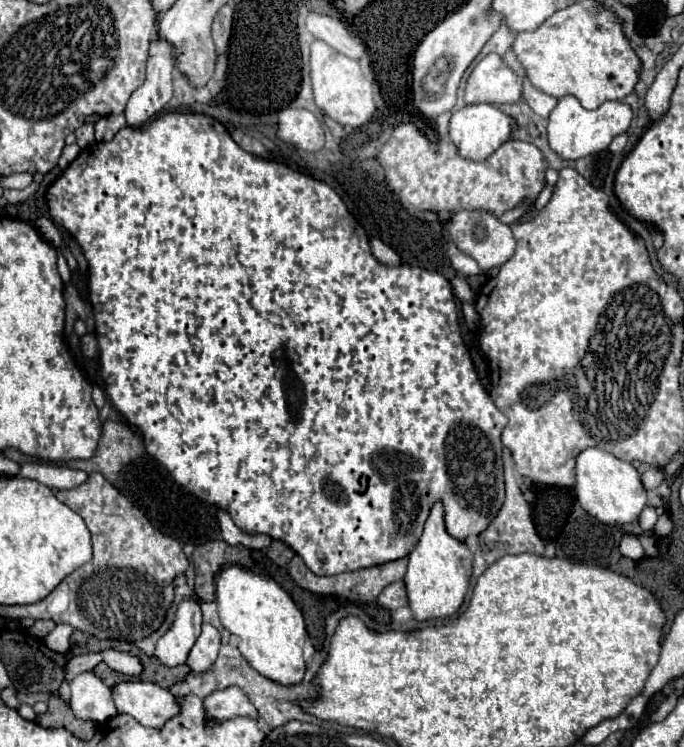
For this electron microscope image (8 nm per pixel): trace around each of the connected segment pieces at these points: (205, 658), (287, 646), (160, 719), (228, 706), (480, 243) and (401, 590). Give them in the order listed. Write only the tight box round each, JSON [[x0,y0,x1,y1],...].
[[188,623,220,673],[216,565,306,685],[112,681,180,729],[204,687,258,721],[446,209,516,271],[378,581,408,609]]

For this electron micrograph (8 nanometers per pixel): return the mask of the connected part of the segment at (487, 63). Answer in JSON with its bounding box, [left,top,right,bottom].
[466,53,522,103]

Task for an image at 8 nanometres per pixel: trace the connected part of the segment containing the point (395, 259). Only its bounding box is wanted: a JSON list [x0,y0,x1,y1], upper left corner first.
[370,238,400,265]

